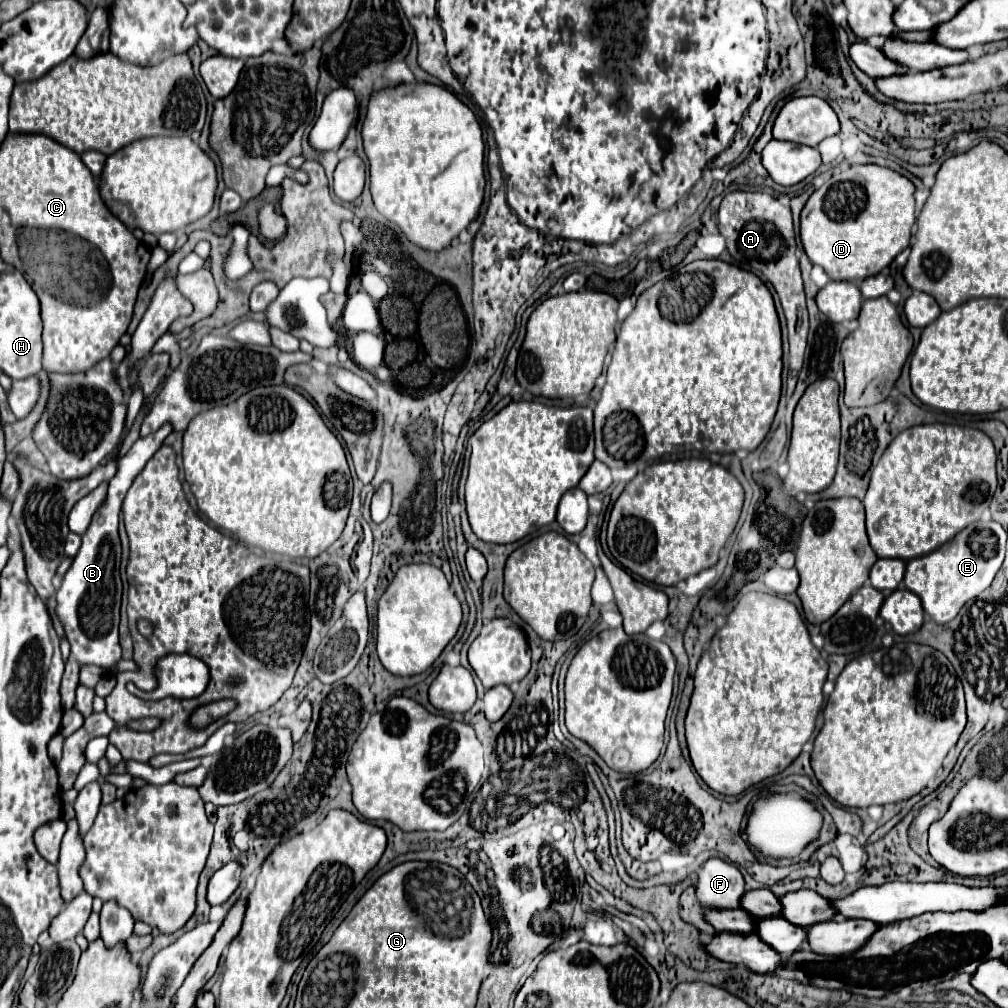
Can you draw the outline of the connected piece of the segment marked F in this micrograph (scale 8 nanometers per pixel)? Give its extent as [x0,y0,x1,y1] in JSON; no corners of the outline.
[696,857,744,909]

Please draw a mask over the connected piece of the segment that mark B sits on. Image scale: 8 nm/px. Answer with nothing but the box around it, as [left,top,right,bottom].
[56,425,172,710]

